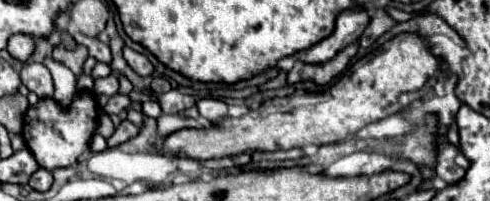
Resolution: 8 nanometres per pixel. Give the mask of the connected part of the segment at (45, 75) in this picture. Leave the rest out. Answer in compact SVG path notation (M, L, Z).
M35 62L25 64L21 70L21 82L41 98L53 96L53 78L45 64L35 64Z

